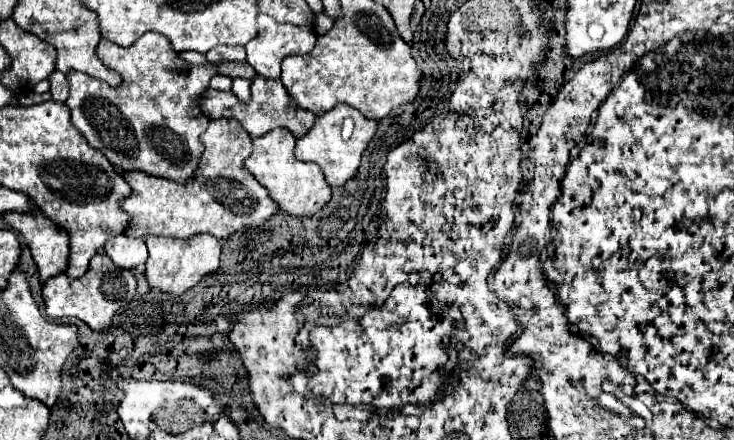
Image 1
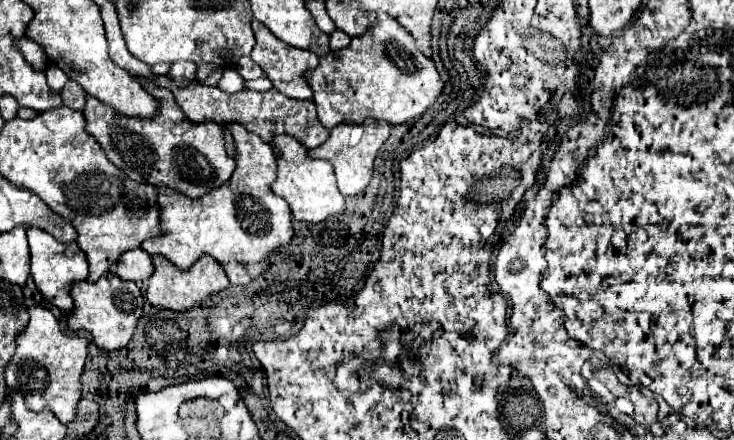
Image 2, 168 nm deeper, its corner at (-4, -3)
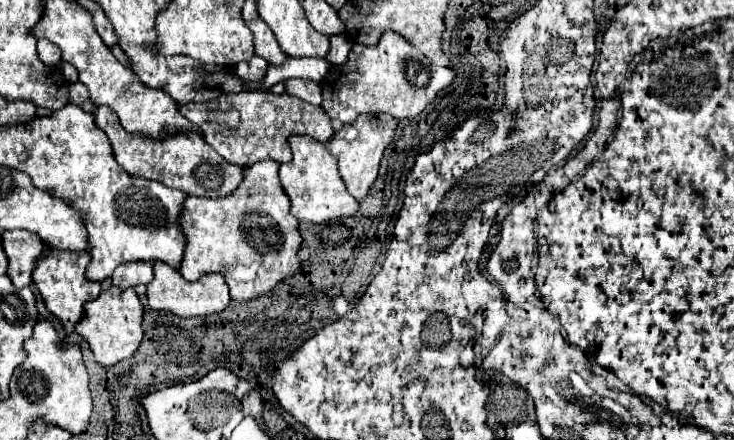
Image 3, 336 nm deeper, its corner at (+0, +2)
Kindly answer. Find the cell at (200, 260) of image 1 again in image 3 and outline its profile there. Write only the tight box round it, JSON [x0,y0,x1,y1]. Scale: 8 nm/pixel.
[148,261,230,317]

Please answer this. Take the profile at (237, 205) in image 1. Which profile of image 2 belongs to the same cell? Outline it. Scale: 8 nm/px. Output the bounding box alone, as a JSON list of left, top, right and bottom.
[142,124,294,286]

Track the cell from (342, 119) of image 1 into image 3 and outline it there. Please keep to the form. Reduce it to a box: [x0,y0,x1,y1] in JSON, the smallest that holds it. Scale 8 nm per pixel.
[326,117,396,199]

